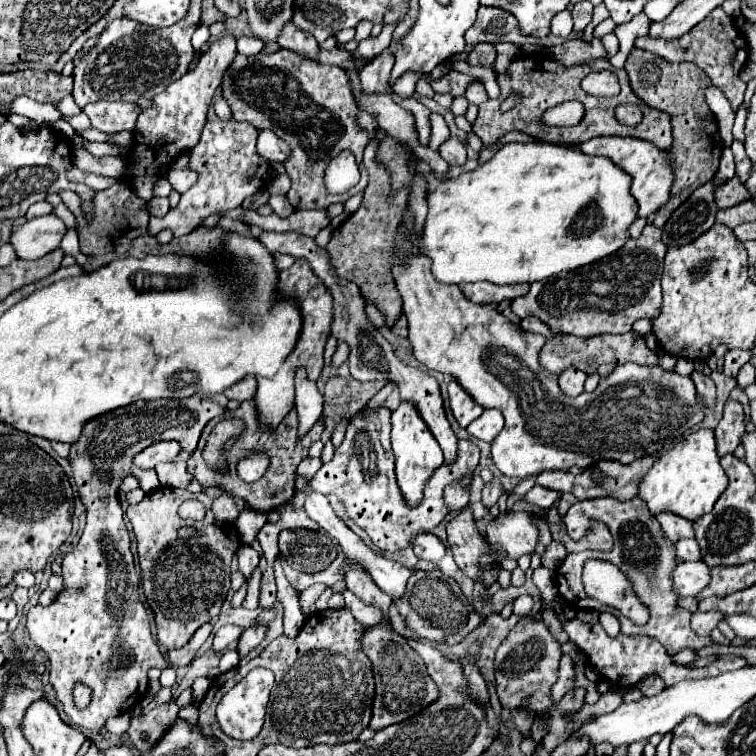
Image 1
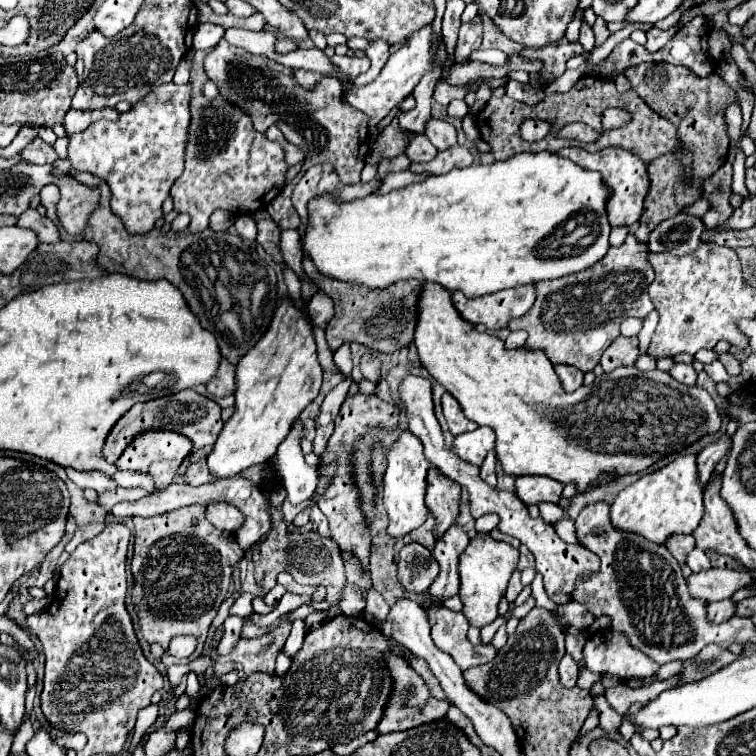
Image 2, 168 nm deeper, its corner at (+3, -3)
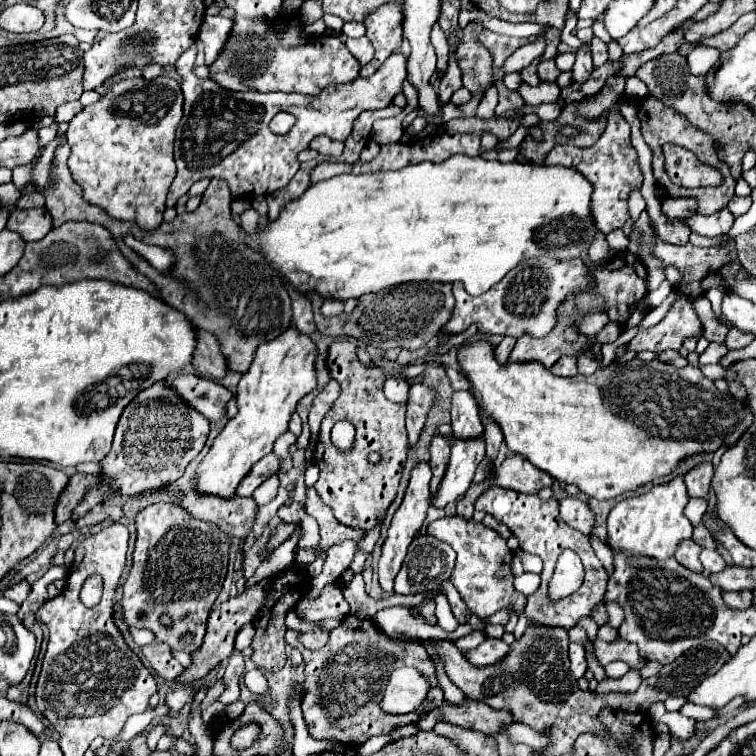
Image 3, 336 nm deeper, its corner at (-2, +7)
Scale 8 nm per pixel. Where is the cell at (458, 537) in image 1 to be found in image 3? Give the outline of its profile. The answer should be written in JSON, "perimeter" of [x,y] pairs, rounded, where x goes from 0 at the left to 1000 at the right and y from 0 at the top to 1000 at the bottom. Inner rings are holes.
{"perimeter":[[[575,574],[573,582],[570,582],[570,622],[573,622],[573,632],[570,632],[570,648],[575,651],[578,648],[578,640],[583,638],[583,630],[589,627],[589,619],[591,619],[591,611],[594,611],[594,595],[597,595],[597,585],[594,579],[583,577],[583,574]]]}

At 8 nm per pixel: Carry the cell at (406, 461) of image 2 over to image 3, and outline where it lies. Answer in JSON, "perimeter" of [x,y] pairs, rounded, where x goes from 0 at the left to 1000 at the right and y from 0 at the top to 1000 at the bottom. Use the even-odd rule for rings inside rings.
{"perimeter":[[[562,611],[552,614],[546,619],[546,624],[544,624],[544,635],[541,635],[536,659],[533,659],[528,675],[522,677],[522,683],[517,688],[512,712],[507,717],[507,730],[504,730],[504,738],[501,738],[501,754],[499,754],[499,759],[501,759],[501,775],[512,786],[520,783],[520,767],[522,767],[525,757],[530,754],[530,746],[533,746],[536,733],[538,733],[538,725],[546,717],[549,706],[557,701],[562,680],[567,675],[567,656],[570,656],[570,651],[567,651],[567,635],[570,635],[570,619],[567,619],[567,614],[562,614]]]}

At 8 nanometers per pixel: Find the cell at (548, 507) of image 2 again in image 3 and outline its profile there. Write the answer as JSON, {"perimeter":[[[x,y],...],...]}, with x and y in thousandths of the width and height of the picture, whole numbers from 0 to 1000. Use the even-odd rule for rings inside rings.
{"perimeter":[[[745,659],[739,667],[742,675],[742,685],[761,701],[771,704],[774,709],[779,709],[784,704],[787,696],[787,680],[779,672],[776,664],[766,661],[766,659]]]}

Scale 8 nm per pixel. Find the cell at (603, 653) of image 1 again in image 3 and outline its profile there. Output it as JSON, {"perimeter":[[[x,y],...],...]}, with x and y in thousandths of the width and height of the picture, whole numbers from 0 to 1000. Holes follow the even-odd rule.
{"perimeter":[[[816,844],[816,849],[811,849],[811,852],[803,852],[798,847],[787,847],[784,854],[787,854],[787,865],[798,881],[803,881],[806,876],[813,876],[813,873],[824,873],[835,884],[845,886],[853,878],[853,873],[845,870],[843,854],[827,852],[827,847],[821,847],[821,844]]]}

